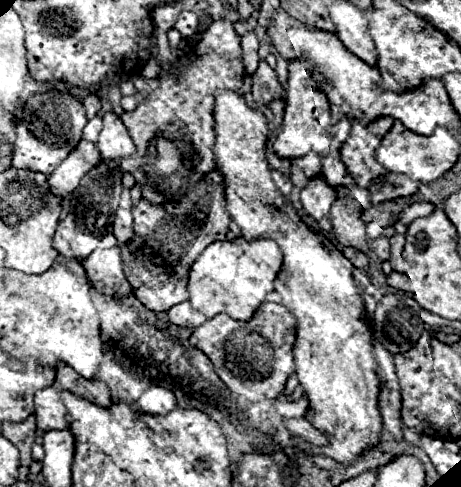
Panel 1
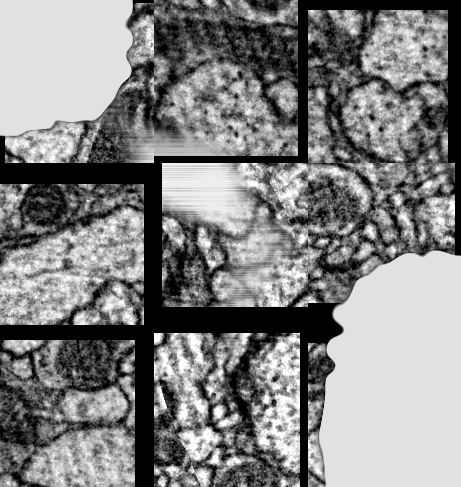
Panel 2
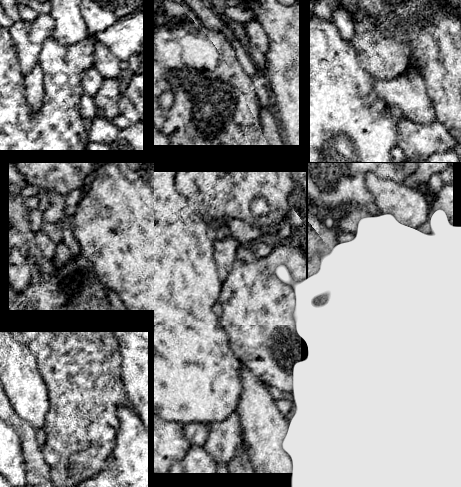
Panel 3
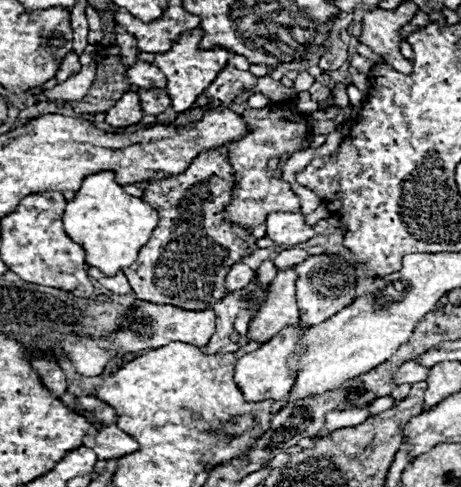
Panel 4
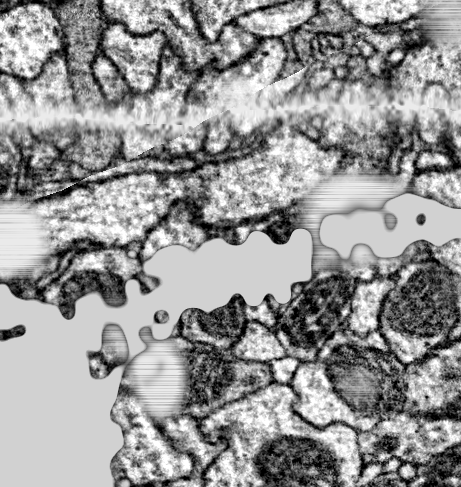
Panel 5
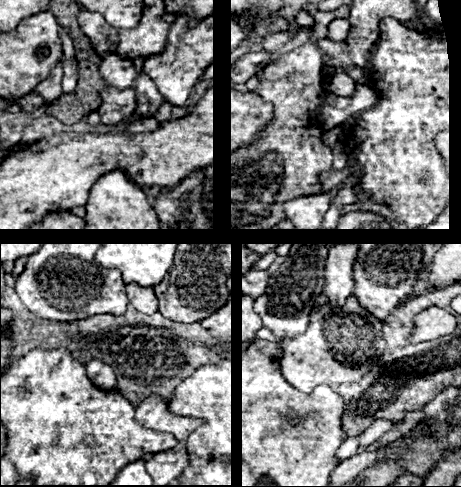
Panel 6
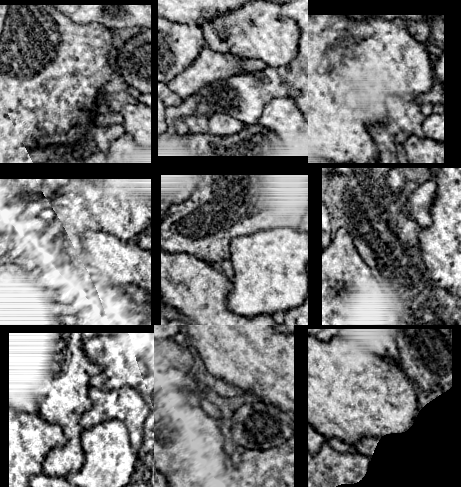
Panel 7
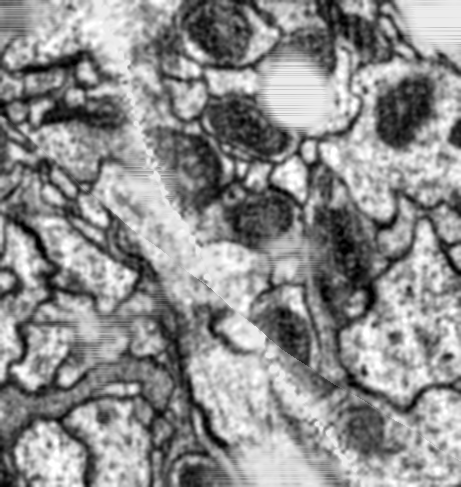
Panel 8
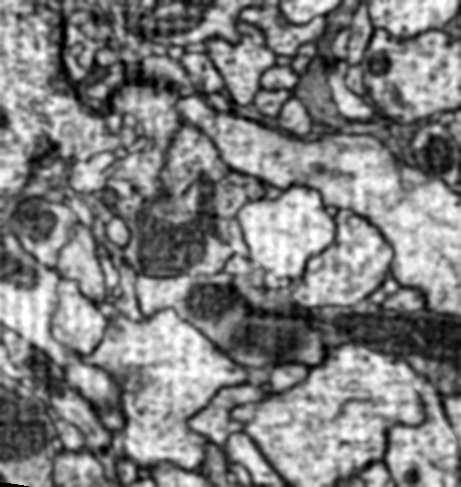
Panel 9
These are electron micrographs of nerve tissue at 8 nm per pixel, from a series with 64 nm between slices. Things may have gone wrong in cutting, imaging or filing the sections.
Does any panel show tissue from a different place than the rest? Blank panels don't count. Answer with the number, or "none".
3

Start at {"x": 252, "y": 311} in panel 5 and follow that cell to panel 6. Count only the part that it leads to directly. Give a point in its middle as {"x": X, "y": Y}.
{"x": 253, "y": 283}

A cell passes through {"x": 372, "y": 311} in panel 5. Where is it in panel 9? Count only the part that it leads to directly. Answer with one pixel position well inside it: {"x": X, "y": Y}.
{"x": 76, "y": 260}

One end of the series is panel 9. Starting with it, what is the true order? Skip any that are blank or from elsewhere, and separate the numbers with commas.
9, 4, 7, 2, 1, 6, 8, 5

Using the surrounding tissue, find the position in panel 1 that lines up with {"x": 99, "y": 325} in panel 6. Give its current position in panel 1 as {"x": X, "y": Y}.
{"x": 195, "y": 363}

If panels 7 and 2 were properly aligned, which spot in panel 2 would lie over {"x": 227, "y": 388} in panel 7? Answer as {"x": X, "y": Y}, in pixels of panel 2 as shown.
{"x": 97, "y": 206}

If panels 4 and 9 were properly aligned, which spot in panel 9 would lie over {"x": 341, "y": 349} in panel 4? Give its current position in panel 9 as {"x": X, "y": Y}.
{"x": 5, "y": 282}

